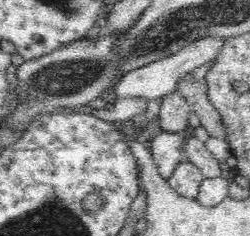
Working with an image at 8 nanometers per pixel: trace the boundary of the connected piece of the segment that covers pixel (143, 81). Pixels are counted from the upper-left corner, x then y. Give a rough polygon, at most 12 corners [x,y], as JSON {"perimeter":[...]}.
{"perimeter":[[205,35],[164,60],[125,73],[116,101],[177,90],[181,75],[214,61],[225,39]]}

